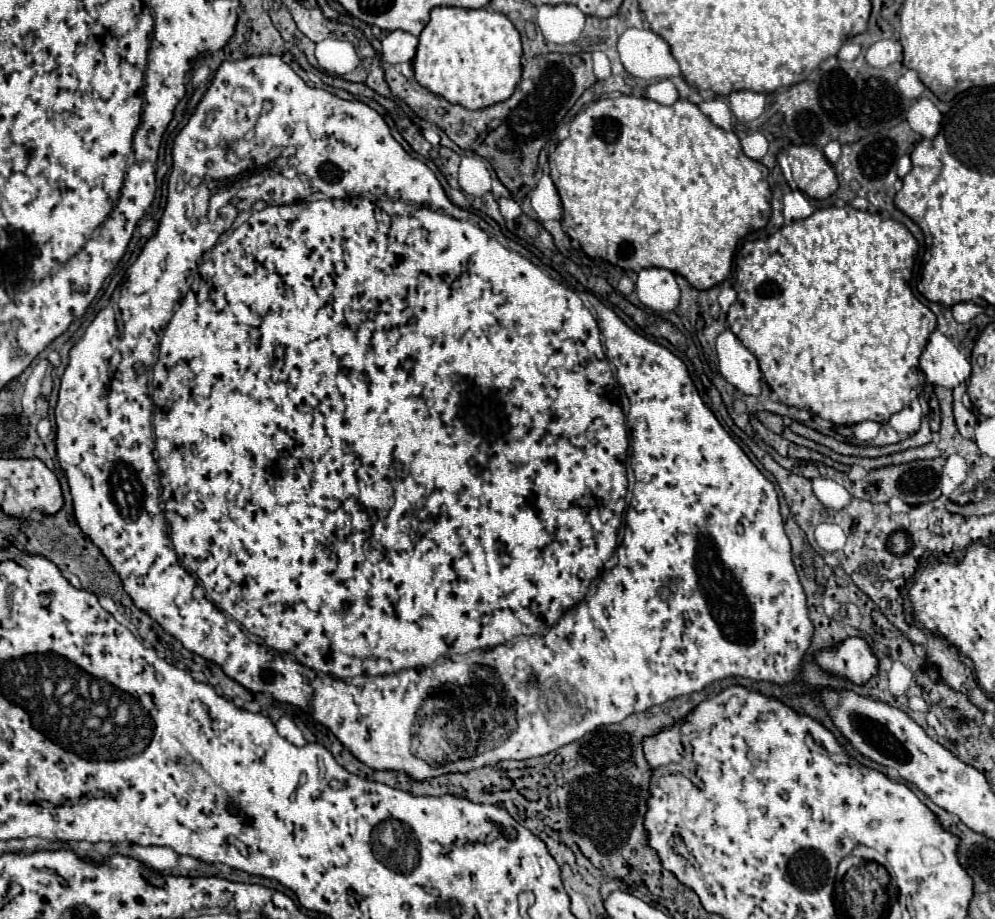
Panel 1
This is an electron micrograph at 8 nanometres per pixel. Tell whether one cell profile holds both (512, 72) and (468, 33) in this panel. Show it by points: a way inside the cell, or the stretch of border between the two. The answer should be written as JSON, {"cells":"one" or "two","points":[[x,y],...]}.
{"cells":"one","points":[[491,62]]}

